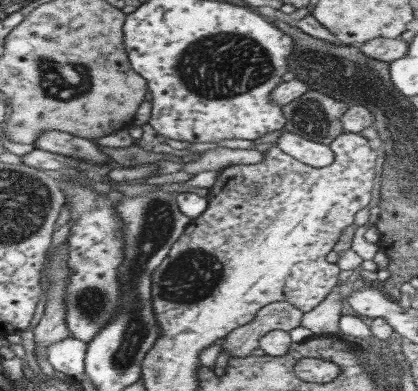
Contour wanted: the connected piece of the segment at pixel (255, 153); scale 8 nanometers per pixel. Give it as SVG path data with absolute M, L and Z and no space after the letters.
M218 147L206 151L191 162L186 162L183 169L186 173L194 173L194 176L202 172L217 174L222 167L236 164L258 164L264 160L264 153L256 148L252 149L230 149Z

